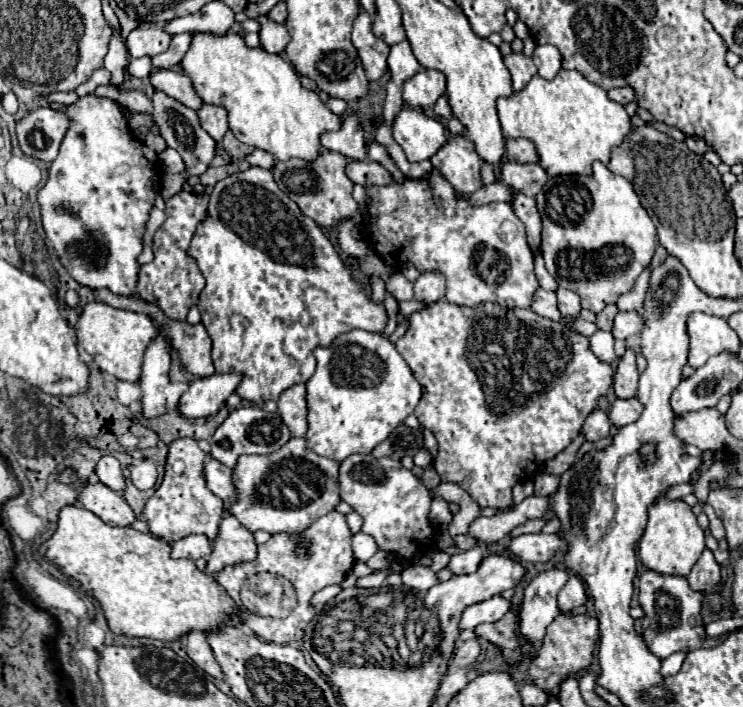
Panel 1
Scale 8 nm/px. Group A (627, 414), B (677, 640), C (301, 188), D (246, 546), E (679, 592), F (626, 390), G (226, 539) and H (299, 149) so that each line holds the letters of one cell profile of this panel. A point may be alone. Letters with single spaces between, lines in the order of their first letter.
A
B E
C
D G
F
H

